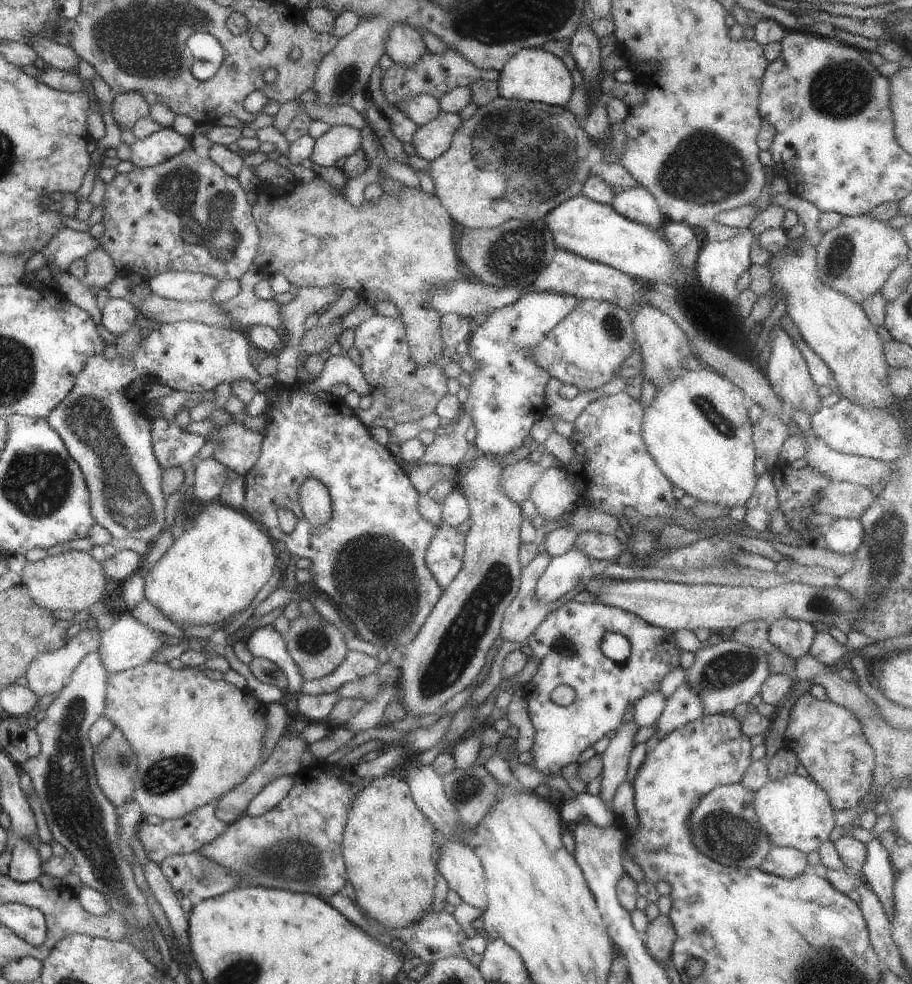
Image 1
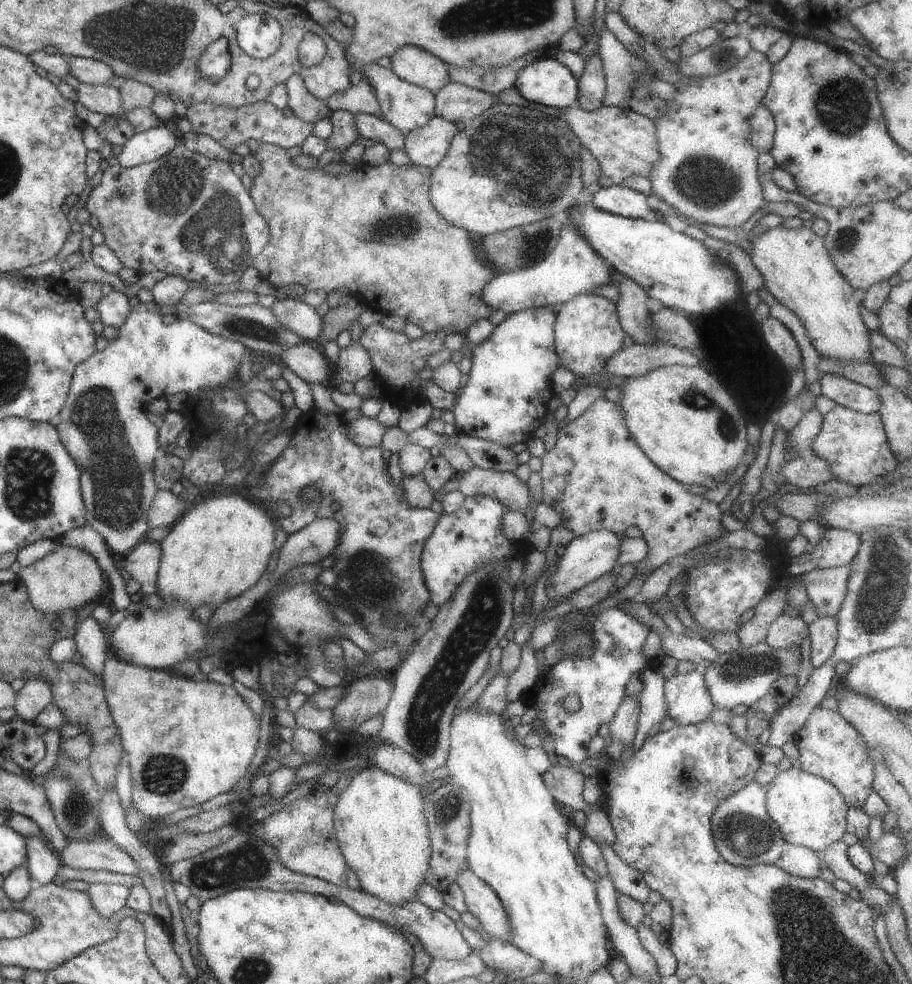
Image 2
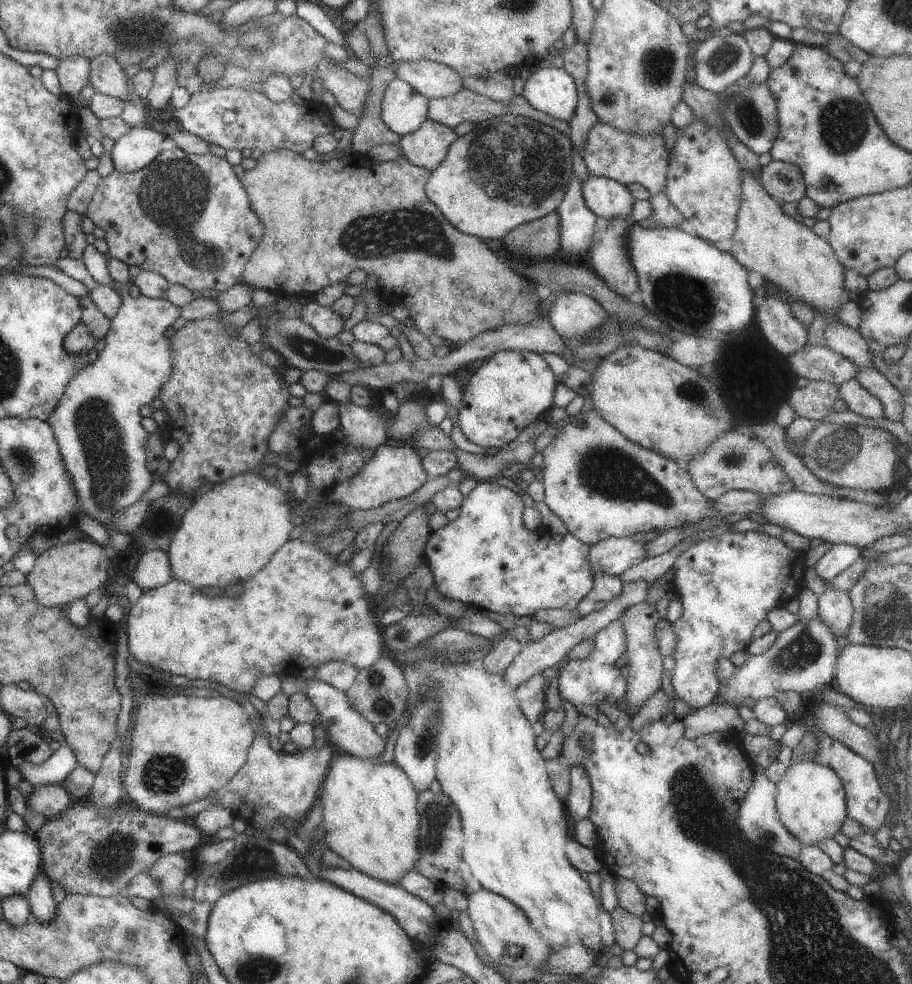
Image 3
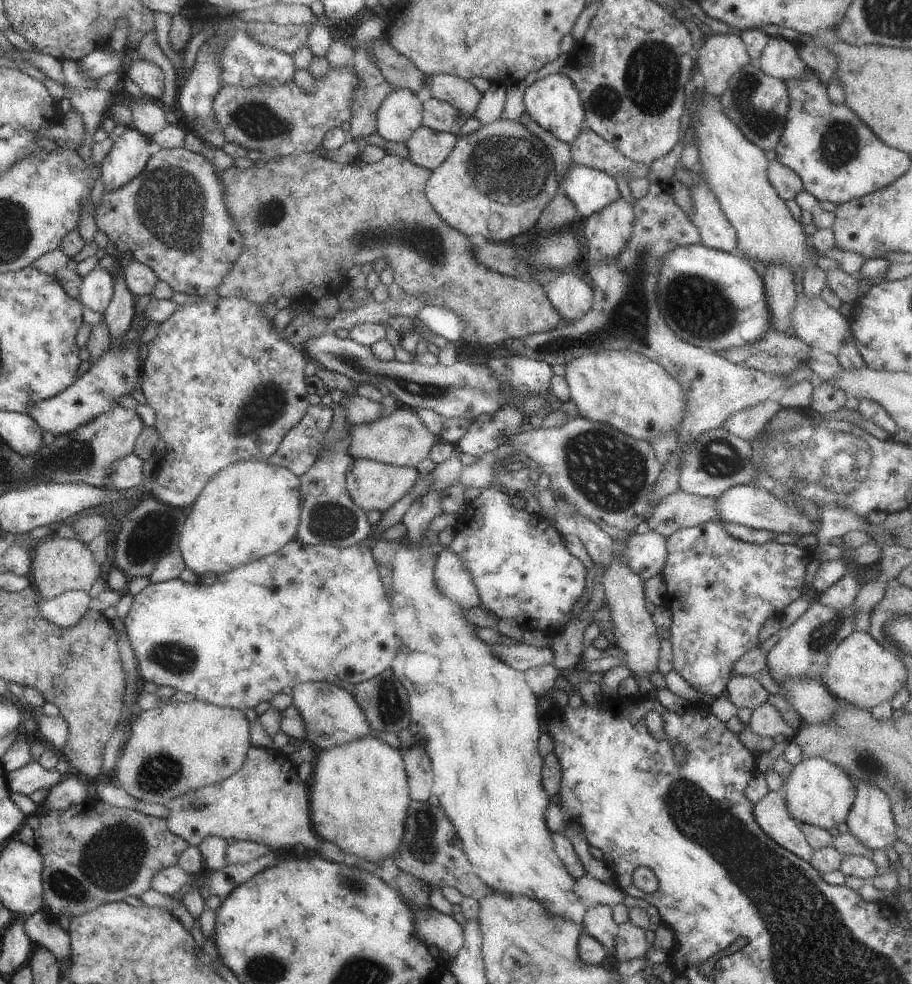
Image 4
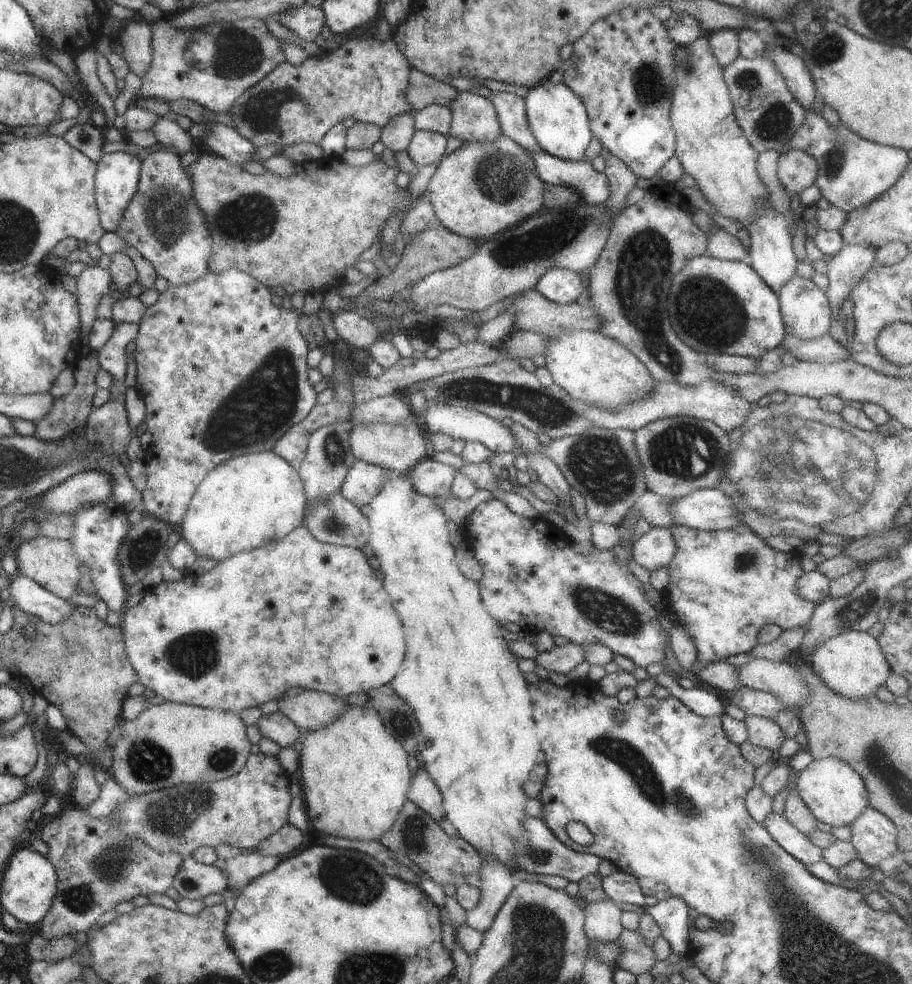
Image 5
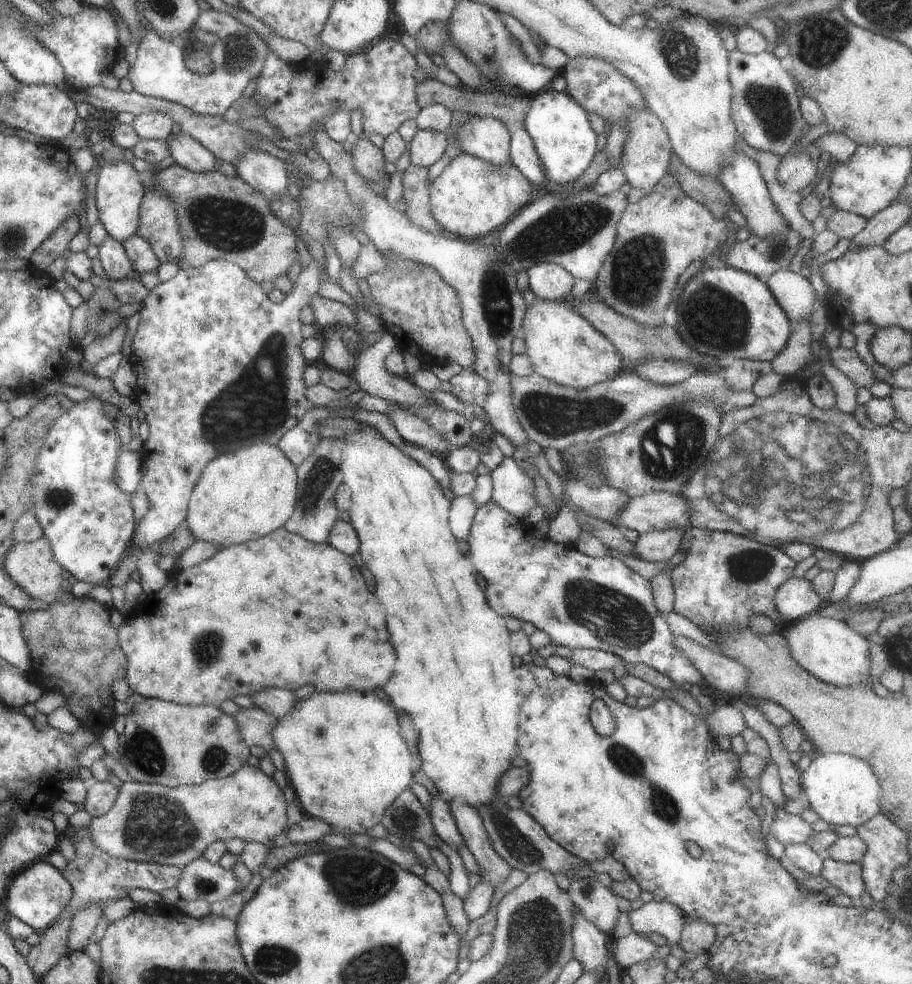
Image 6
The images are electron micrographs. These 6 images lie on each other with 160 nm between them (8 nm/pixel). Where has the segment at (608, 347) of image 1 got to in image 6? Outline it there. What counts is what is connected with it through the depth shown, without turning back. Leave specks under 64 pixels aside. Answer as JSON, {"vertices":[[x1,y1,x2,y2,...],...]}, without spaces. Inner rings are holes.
{"vertices":[[551,262,531,263,527,268,528,290,547,300,569,299,575,280,563,268]]}

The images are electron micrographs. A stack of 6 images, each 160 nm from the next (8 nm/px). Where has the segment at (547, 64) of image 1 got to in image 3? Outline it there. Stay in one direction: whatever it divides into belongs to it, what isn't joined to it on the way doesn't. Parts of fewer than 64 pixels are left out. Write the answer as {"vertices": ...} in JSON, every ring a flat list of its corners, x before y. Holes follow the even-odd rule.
{"vertices":[[561,67,538,68,532,70,530,74,525,75,525,83,523,84,521,96,532,109,541,111,551,116,551,118,563,122,563,126,560,125,559,128,566,128,568,120,573,116,577,102,577,91,574,80]]}

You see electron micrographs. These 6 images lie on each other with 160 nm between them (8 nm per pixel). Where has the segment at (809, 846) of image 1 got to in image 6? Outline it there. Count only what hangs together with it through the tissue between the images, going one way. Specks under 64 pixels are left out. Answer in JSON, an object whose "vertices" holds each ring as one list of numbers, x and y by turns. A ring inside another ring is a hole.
{"vertices":[[814,753,807,770,800,773,800,786,805,801,819,819,834,825,859,827,880,813,881,788,871,766,853,754]]}

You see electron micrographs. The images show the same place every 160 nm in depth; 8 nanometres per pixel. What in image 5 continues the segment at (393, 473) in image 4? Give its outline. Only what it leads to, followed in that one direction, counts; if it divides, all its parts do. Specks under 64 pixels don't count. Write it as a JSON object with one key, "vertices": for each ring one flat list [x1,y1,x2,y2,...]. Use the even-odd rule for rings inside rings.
{"vertices":[[354,461,347,470,338,492,353,506,363,506,369,500,373,500,373,496,381,490,385,480,387,480,387,470,362,461]]}

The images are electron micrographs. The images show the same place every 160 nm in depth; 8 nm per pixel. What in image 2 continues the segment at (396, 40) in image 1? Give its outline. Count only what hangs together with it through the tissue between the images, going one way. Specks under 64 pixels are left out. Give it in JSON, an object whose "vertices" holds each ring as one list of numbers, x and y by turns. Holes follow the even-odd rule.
{"vertices":[[402,46,390,54,392,73,408,82,434,93,449,82,445,63,416,46]]}

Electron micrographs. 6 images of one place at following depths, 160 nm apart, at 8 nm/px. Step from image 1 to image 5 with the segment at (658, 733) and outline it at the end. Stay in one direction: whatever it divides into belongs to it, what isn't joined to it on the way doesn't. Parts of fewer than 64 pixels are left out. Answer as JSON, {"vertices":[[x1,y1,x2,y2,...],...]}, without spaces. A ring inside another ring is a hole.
{"vertices":[[685,526,670,527,675,555,667,564,669,583,663,591,663,607,693,642,699,664,720,662,749,652,756,645,757,632,766,625,779,626,782,631,802,627,812,617,816,604,805,602,797,596,795,582,801,577,798,553,772,550,764,540,757,538,745,526,727,530,693,530]]}

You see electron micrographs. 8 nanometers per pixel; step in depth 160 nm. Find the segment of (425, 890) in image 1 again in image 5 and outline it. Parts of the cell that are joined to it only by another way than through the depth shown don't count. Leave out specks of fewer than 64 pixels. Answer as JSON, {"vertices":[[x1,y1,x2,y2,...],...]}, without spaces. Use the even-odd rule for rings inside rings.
{"vertices":[[346,705,345,710,329,724,305,730,300,734,301,749,298,752,301,798,306,819,311,826,323,834,362,842,378,841,383,832,391,828,403,806,411,780,407,768,405,750,391,734,381,726,377,712,367,706]]}

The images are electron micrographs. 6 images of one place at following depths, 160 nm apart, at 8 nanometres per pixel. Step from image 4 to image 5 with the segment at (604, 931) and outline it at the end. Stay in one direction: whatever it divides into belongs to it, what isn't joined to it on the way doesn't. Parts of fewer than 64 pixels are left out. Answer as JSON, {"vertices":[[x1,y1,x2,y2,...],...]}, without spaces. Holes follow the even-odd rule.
{"vertices":[[597,900,597,902,583,902,584,912,583,933,589,940,611,943,617,941,617,936,624,930,620,926,621,910,615,902]]}

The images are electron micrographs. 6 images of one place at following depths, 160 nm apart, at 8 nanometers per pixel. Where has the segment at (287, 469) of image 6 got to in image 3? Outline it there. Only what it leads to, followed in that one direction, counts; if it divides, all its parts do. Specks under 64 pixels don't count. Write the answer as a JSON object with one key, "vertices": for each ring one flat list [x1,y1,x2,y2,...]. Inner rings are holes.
{"vertices":[[259,470,240,472,220,483,205,487,181,515,168,542,166,553,170,578,187,583,198,591,206,586,217,586,223,591,225,586,244,583,263,568,272,554,288,540,293,528,288,518,292,505,289,500,285,500,280,488,261,478]]}

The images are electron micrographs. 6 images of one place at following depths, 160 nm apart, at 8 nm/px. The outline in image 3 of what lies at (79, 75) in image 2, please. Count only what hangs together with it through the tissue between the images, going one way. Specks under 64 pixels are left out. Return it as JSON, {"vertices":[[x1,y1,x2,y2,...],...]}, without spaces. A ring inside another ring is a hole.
{"vertices":[[101,53,90,60,86,84,89,84,95,93,111,95,124,102,128,94,122,69,123,66,114,58]]}

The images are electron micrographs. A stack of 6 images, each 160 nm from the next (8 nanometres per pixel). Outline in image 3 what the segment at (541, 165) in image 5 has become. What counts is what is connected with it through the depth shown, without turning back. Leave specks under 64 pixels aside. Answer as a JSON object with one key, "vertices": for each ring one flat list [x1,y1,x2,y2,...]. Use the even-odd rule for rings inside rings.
{"vertices":[[589,175,581,183,581,196,585,206,605,219,629,217,635,201,627,187,605,177]]}

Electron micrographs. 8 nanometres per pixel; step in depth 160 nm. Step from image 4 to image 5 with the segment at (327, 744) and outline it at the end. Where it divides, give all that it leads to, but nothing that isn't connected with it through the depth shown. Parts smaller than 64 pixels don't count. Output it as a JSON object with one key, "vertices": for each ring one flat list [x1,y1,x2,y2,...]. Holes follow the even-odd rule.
{"vertices":[[305,689,297,696,282,695,275,702,277,712,291,720,300,732,315,730,333,722,347,705,345,699]]}

